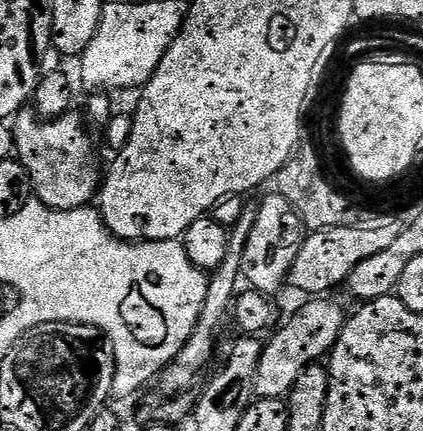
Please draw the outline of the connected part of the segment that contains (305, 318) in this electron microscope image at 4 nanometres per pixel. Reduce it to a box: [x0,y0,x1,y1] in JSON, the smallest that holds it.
[254,298,347,400]

